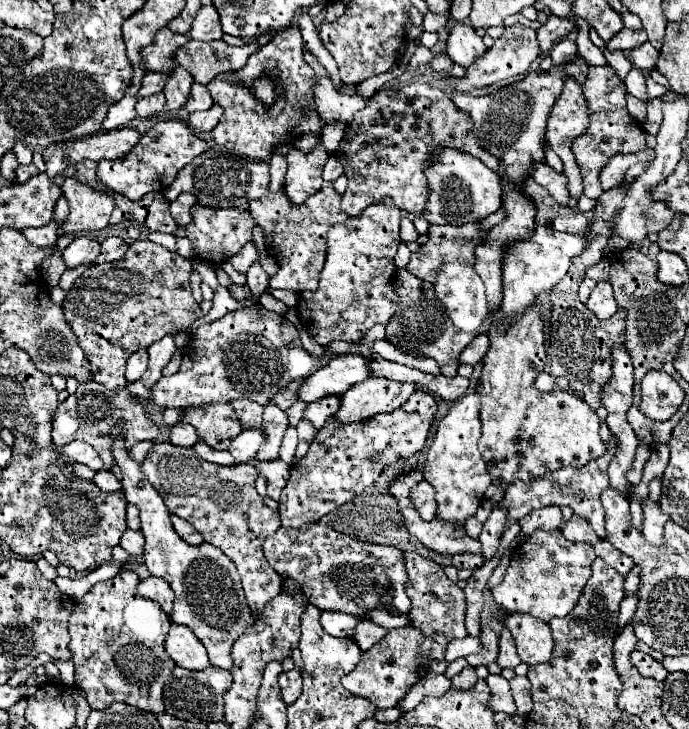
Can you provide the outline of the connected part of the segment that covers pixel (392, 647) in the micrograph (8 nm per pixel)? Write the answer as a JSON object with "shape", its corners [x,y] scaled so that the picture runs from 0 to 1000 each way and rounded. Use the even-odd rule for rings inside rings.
{"shape":[[[601,859],[566,864],[543,889],[525,894],[522,908],[511,922],[496,927],[496,941],[525,957],[543,963],[546,971],[569,971],[578,966],[583,952],[592,949],[598,938],[607,936],[607,922],[612,922],[615,900],[607,894],[607,883],[612,883],[612,867]]]}

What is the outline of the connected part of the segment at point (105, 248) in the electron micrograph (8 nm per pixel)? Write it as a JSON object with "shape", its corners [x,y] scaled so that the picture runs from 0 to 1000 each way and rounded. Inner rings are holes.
{"shape":[[[157,324],[151,332],[148,332],[148,346],[142,351],[139,359],[165,359],[171,354],[177,354],[186,343],[186,332],[171,326],[171,324]]]}

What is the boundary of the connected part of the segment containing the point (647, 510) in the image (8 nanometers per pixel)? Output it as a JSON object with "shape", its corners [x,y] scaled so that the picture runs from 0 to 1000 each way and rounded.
{"shape":[[[935,686],[932,689],[935,697],[935,738],[949,746],[949,749],[961,749],[964,746],[964,719],[972,713],[972,708],[955,702],[955,689],[946,686]]]}

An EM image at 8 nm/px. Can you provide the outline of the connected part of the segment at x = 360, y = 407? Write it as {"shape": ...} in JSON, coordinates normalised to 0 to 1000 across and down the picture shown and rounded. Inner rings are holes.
{"shape":[[[540,516],[522,527],[514,527],[493,551],[493,562],[488,573],[496,582],[520,579],[537,573],[552,565],[566,565],[566,560],[581,560],[604,535],[604,527],[560,521],[552,516]]]}

